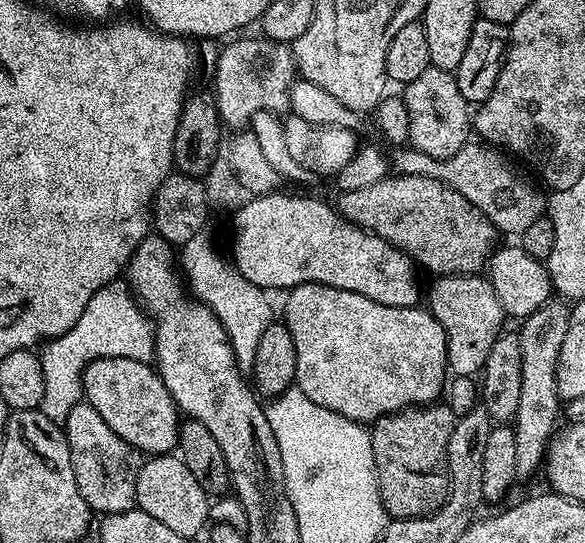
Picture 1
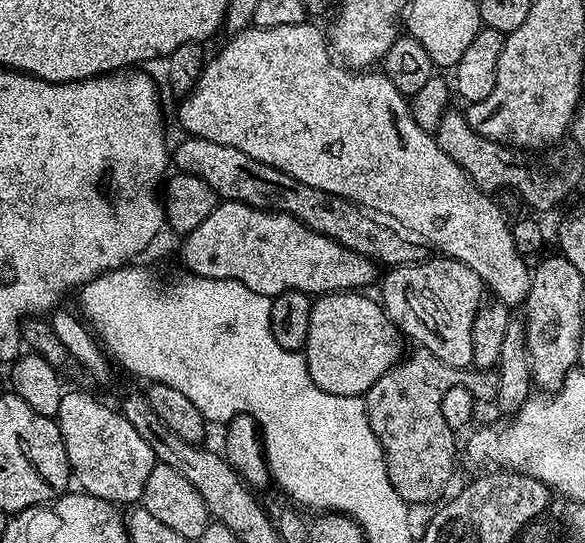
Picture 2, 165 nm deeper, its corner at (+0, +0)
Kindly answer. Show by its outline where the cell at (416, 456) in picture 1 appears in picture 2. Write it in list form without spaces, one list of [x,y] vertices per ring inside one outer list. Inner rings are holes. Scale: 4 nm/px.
[[[422,346],[415,350],[413,356],[405,355],[389,372],[382,374],[362,397],[370,430],[374,430],[384,448],[390,482],[409,506],[439,501],[444,487],[452,480],[457,433],[446,426],[446,418],[442,418],[442,398],[450,386],[458,386],[466,380],[461,369],[442,362],[433,352]]]

